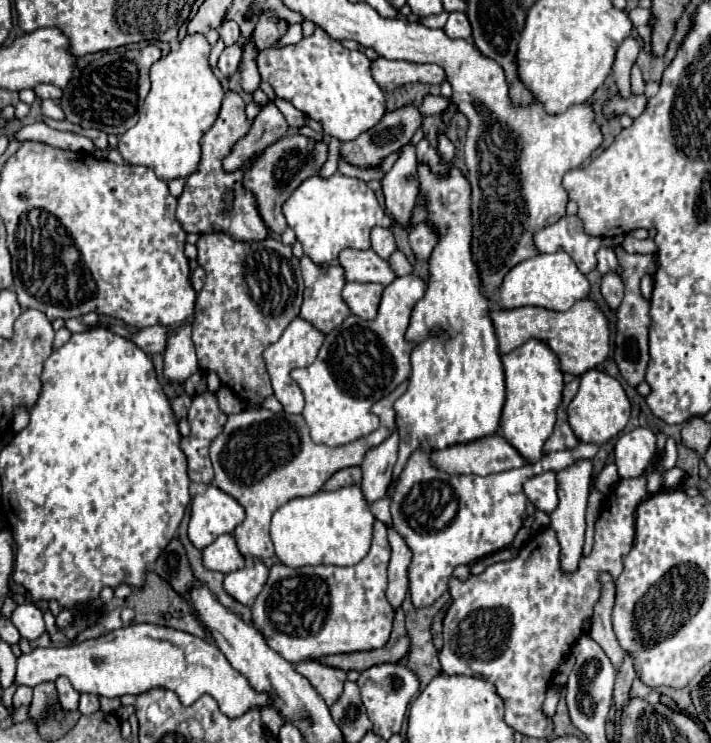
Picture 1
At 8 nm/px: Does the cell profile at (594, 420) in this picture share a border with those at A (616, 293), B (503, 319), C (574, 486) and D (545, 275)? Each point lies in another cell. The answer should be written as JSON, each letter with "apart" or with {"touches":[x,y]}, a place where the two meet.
{"A":"apart","B":{"touches":[589,370]},"C":"apart","D":"apart"}

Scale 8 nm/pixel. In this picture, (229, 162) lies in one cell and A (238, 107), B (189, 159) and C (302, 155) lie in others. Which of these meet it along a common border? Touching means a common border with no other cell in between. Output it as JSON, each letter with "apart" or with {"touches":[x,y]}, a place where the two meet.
{"A":{"touches":[232,149]},"B":"apart","C":{"touches":[274,142]}}

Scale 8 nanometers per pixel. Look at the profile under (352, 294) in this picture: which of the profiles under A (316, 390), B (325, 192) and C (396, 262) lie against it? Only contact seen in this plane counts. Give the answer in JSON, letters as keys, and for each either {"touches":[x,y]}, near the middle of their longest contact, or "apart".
{"A":{"touches":[377,309]},"B":"apart","C":"apart"}

